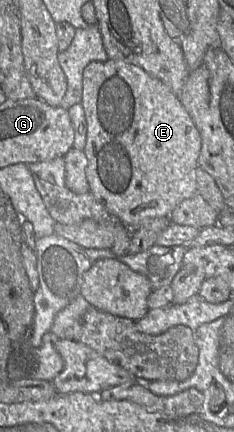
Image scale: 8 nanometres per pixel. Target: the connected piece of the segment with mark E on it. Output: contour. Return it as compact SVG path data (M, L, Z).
M122 60L92 61L83 71L81 104L87 124L86 177L95 199L113 219L135 229L149 219L170 216L179 203L198 193L196 170L201 135L179 97L162 81Z

